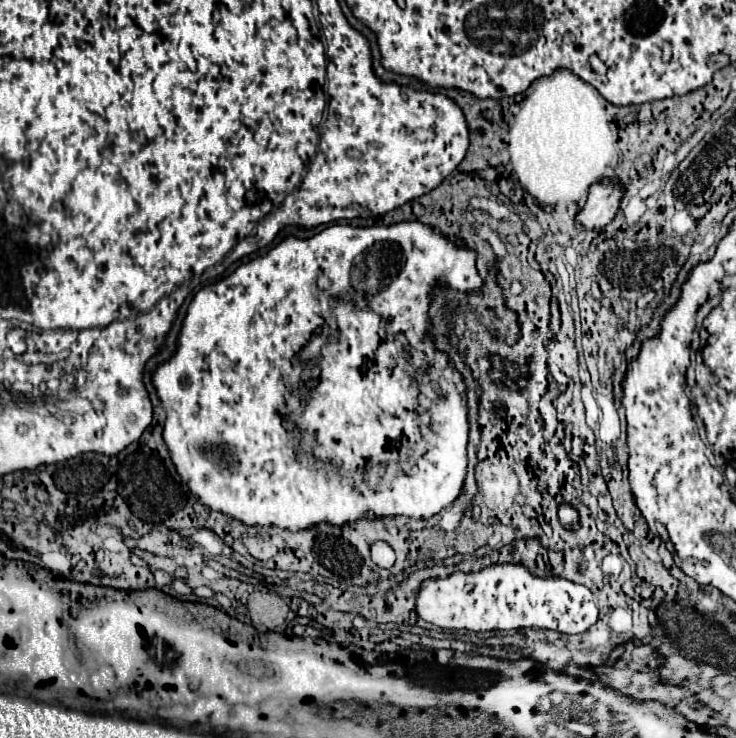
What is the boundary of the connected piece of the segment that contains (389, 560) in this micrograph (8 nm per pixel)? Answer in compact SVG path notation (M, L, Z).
M374 541L374 545L370 545L370 557L378 567L384 567L384 569L394 565L394 551L384 541Z

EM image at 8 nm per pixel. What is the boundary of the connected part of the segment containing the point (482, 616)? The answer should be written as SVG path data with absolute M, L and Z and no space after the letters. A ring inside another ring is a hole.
M522 563L488 565L480 571L426 579L416 595L416 613L442 629L474 632L542 627L558 633L584 633L598 621L598 605L588 587L564 577L538 577Z

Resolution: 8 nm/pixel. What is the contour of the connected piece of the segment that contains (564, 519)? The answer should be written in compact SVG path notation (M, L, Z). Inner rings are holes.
M562 505L560 511L558 511L558 515L560 515L560 523L566 529L576 529L578 527L578 513L576 513L576 509L572 509L568 505Z

